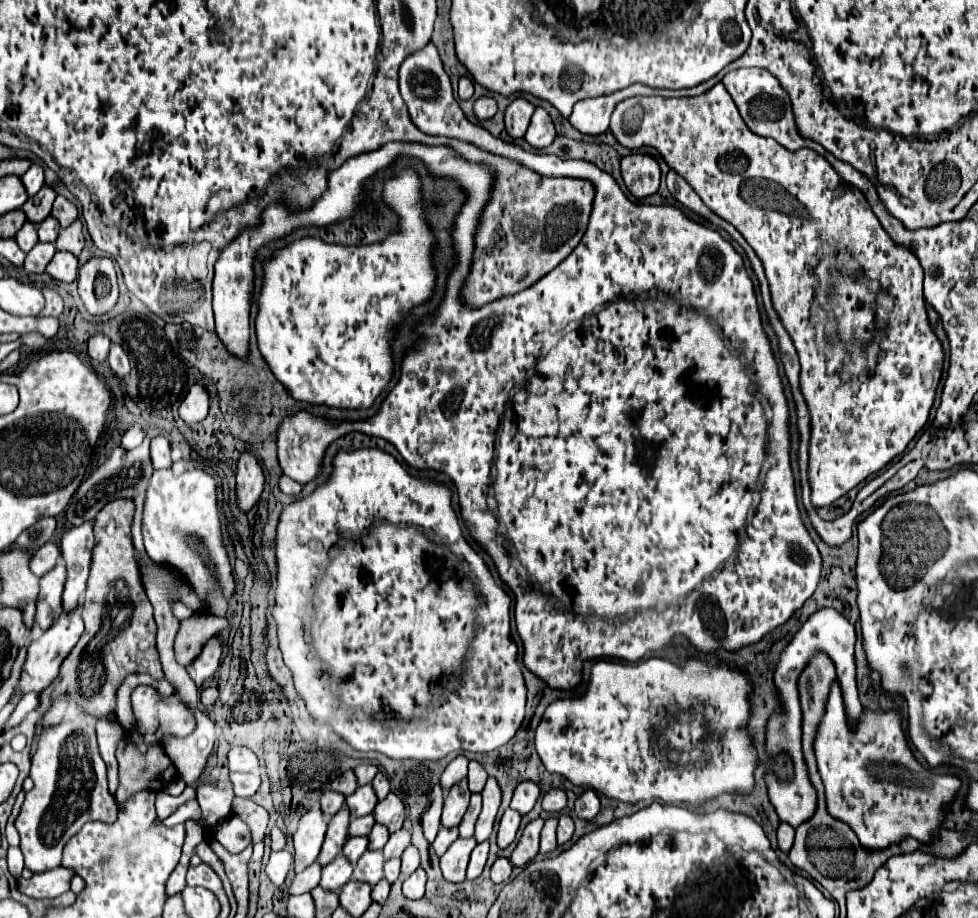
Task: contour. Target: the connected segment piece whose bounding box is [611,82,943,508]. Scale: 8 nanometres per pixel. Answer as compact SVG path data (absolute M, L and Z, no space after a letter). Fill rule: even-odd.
M721 82L705 94L693 98L627 98L619 102L611 114L611 132L625 148L657 148L663 160L693 186L699 198L715 214L731 222L761 258L771 286L773 306L779 312L785 330L793 338L801 360L801 392L811 412L809 480L813 504L817 508L833 504L859 482L885 468L895 456L903 454L907 444L915 438L915 434L925 426L929 418L929 410L935 400L935 388L941 378L943 352L937 336L927 322L927 308L923 304L923 270L915 264L915 256L911 254L911 250L897 248L891 242L891 238L875 218L871 206L867 204L865 196L857 188L845 184L831 168L831 164L817 152L809 148L789 152L773 138L753 134L745 126L735 102L731 100L729 92ZM823 242L837 250L835 258L839 266L846 267L846 262L851 258L857 260L861 268L858 273L869 280L877 280L879 286L883 286L887 292L893 292L895 298L895 306L891 310L891 326L887 333L881 335L879 342L877 366L875 370L853 378L853 382L843 382L839 374L827 374L827 358L819 352L815 330L809 324L815 286L819 284L819 278L813 270L821 262Z

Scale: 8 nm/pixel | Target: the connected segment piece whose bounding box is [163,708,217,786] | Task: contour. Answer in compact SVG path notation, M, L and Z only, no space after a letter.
M193 708L193 710L197 716L195 734L187 738L173 738L163 744L165 754L171 758L171 762L175 762L177 774L183 782L187 782L187 786L197 786L207 756L215 748L215 740L217 740L217 728L207 718L207 714L201 708Z

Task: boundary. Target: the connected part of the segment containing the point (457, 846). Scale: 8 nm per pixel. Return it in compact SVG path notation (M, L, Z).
M457 838L449 850L441 856L441 870L445 880L449 882L463 882L465 880L465 870L469 864L469 856L473 852L473 848L477 846L475 838Z

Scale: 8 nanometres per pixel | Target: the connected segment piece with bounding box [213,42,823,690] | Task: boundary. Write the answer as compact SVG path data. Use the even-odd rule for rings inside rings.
M429 42L423 50L417 50L417 54L411 54L411 56L407 56L405 58L405 62L401 64L401 68L399 68L399 88L401 88L401 96L403 96L403 100L405 100L405 104L407 104L407 108L409 108L409 114L411 114L411 120L413 120L413 124L419 128L419 130L423 130L423 132L427 132L427 134L435 134L435 136L449 136L449 138L459 138L459 140L465 140L465 142L471 142L471 144L475 144L475 146L479 146L481 150L489 150L489 152L493 152L493 154L501 154L501 156L507 156L507 158L513 158L513 160L517 160L519 164L523 164L523 166L527 166L527 168L531 168L531 170L535 170L535 172L539 172L539 174L543 174L543 176L571 176L571 178L587 178L587 180L593 180L593 184L595 184L595 202L593 202L593 212L591 212L591 220L589 220L589 226L587 226L587 232L585 232L585 236L583 236L583 242L579 242L579 246L573 250L573 254L571 254L571 258L567 258L567 262L561 262L551 274L545 274L539 282L535 282L533 286L531 286L531 290L521 290L519 294L513 294L513 296L507 296L507 298L499 298L499 302L489 302L487 306L481 306L479 310L475 310L475 308L469 308L465 302L463 302L463 282L467 280L467 274L471 272L471 254L473 254L473 246L475 246L475 222L479 222L479 210L483 210L483 206L487 204L487 198L491 198L491 190L493 190L493 184L495 184L495 174L491 174L491 170L487 170L487 166L479 166L477 162L463 162L463 158L459 158L459 154L455 154L455 150L451 150L449 146L427 146L427 144L419 144L419 142L387 142L385 146L381 146L379 150L373 150L373 152L369 152L369 154L359 154L359 156L355 156L355 158L349 158L347 162L343 162L343 166L339 166L339 168L335 168L335 170L331 170L329 172L329 176L327 176L327 190L323 192L323 196L321 198L317 198L313 204L311 204L311 208L307 208L307 210L297 210L297 212L291 212L283 202L273 202L273 204L269 204L263 212L261 212L261 220L259 220L259 224L257 226L253 226L253 228L243 228L223 250L221 250L221 254L219 254L219 260L217 260L217 264L215 264L215 278L213 278L213 312L215 312L215 324L217 324L217 334L219 334L219 338L223 340L223 344L227 346L227 350L231 350L233 354L237 354L239 358L243 358L243 354L245 354L245 350L247 350L247 328L249 328L249 300L251 300L251 290L253 290L253 258L255 258L255 252L257 252L257 248L259 246L263 246L267 240L271 240L271 238L279 238L279 236L285 236L285 234L291 234L293 230L297 230L297 228L301 228L301 226L327 226L327 224L333 224L333 222L337 222L337 220L343 220L343 218L349 218L349 216L353 216L353 212L355 212L355 208L361 204L361 200L363 200L363 192L361 192L361 186L363 186L363 182L369 178L369 176L373 176L379 168L383 168L383 166L387 166L387 164L391 164L393 160L395 160L395 156L399 156L399 154L407 154L407 156L417 156L417 158L421 158L425 164L427 164L427 168L435 174L435 176L445 176L445 178L453 178L453 180L457 180L459 184L461 184L461 188L467 192L467 204L463 206L463 210L461 210L461 214L457 216L457 220L455 220L455 232L453 232L453 240L455 240L455 248L457 248L457 258L459 258L459 264L457 264L457 268L455 268L455 272L449 276L449 282L447 282L447 292L445 292L445 300L443 300L443 304L439 306L439 318L435 318L435 320L431 320L431 322L425 322L425 324L421 324L419 326L419 332L423 334L423 340L415 346L415 350L413 352L409 352L407 356L405 356L405 360L403 360L403 366L401 366L401 378L399 378L399 382L395 384L395 388L387 394L387 398L383 400L383 404L381 404L381 412L379 414L375 414L371 420L367 420L367 422L343 422L343 424L339 424L337 428L333 428L333 426L329 426L323 418L313 418L313 416L291 416L291 418L285 418L285 422L281 424L281 428L279 428L279 434L277 434L277 446L279 446L279 464L281 464L281 468L283 468L283 474L285 476L289 476L289 478L293 478L293 480L297 480L297 482L301 482L301 484L307 484L307 482L311 482L311 480L315 480L319 474L321 474L321 462L323 462L323 458L325 458L325 452L327 452L327 448L329 448L329 444L333 444L335 440L339 440L339 438L343 438L345 434L349 434L349 432L363 432L363 434L367 434L367 436L377 436L377 438L383 438L383 440L387 440L387 442L391 442L397 450L399 450L399 454L403 456L403 460L411 466L411 468L415 468L415 470L435 470L435 472L443 472L443 474L447 474L449 478L451 478L451 482L455 484L455 488L457 488L457 494L459 494L459 510L461 510L461 518L463 518L463 522L465 522L465 526L467 526L467 530L469 530L469 534L475 538L475 542L491 556L491 560L495 562L495 566L497 566L497 572L499 572L499 576L501 576L501 580L513 590L513 594L515 594L515 600L517 600L517 614L515 614L515 622L517 622L517 632L519 632L519 636L521 636L521 642L523 642L523 664L525 664L525 668L529 670L529 672L533 672L535 676L539 676L549 688L557 688L557 690L575 690L575 686L581 682L581 678L583 678L583 662L585 660L597 660L597 658L617 658L617 660L625 660L625 662L637 662L637 660L641 660L647 652L651 652L651 650L665 650L665 648L669 648L671 644L673 644L673 640L675 640L675 636L679 634L679 636L685 636L687 640L689 640L689 644L697 650L697 652L703 652L703 654L717 654L721 648L723 650L731 650L731 652L735 652L735 650L739 650L739 648L743 648L743 646L749 646L749 644L755 644L755 642L759 642L765 634L769 634L771 630L775 630L777 626L781 626L781 624L785 624L801 606L803 606L803 602L815 592L815 588L817 588L817 584L819 584L819 578L821 578L821 568L823 568L823 560L821 560L821 554L819 554L819 550L817 550L817 544L815 544L815 540L811 538L811 534L809 534L809 530L807 530L807 526L805 526L805 522L803 522L803 518L801 518L801 510L799 510L799 506L797 506L797 494L795 494L795 478L793 478L793 472L791 472L791 458L789 458L789 452L791 452L791 434L789 434L789 406L787 403L787 398L785 398L785 392L783 392L783 384L781 384L781 378L779 378L779 370L777 370L777 362L775 362L775 356L773 356L773 350L771 350L771 342L769 342L769 336L765 334L765 330L763 330L763 324L761 324L761 314L759 314L759 304L757 304L757 296L755 296L755 290L753 290L753 282L751 282L751 278L749 278L749 274L747 274L747 270L745 270L745 264L743 264L743 258L735 252L735 248L725 240L725 238L721 238L721 234L719 232L715 232L715 230L711 230L711 228L707 228L707 226L703 226L703 224L699 224L699 222L693 222L691 218L687 218L677 206L649 206L649 204L635 204L635 202L631 202L625 194L623 194L623 190L619 188L619 184L615 182L615 178L611 178L611 174L603 174L603 170L599 170L597 166L591 166L591 162L575 162L575 160L561 160L561 158L555 158L553 154L535 154L535 152L525 152L523 148L519 148L519 146L513 146L513 144L509 144L509 142L503 142L501 138L495 138L489 130L485 130L483 126L477 126L477 124L473 124L473 122L469 122L467 120L467 116L463 114L463 110L461 110L461 106L459 106L459 102L453 98L453 90L451 90L451 80L449 80L449 76L447 76L447 72L443 70L443 62L441 62L441 58L439 58L439 52L437 52L437 48L435 48L435 44L433 42ZM579 308L599 308L599 312L597 314L591 314L591 316L587 316L587 318L583 318L583 322L581 322L581 326L575 330L575 332L569 332L569 334L565 334L559 342L557 342L557 346L555 348L551 348L551 352L547 352L547 356L543 358L543 362L541 360L537 360L537 364L535 364L535 368L533 368L533 374L525 380L525 384L521 384L521 388L517 390L517 394L513 396L513 412L515 412L515 416L513 416L513 430L509 430L507 432L507 446L499 446L499 450L495 448L495 480L493 480L493 484L491 484L491 462L493 462L493 444L495 444L495 430L499 428L499 418L501 418L501 414L503 414L503 410L505 410L505 402L507 402L507 398L509 398L509 392L511 392L511 388L513 388L513 368L525 368L525 372L529 374L529 362L531 362L531 358L529 358L529 346L525 346L525 342L529 340L531 342L531 338L533 336L537 336L537 334L541 334L543 332L543 322L553 322L553 318L563 318L563 316L573 316L573 314L579 314ZM489 484L491 484L491 488L493 488L493 498L495 498L495 502L497 502L497 508L495 508L495 512L497 512L497 522L495 522L495 518L491 516L491 510L487 508L487 502L485 502L485 492L487 492L487 488L489 488ZM759 491L761 500L759 500L759 504L757 505L757 514L754 514L753 516L753 494L755 492ZM498 524L501 524L503 526L503 530L505 530L505 535L501 534L498 531ZM516 558L517 562L525 568L525 574L527 574L527 582L521 582L521 578L519 578L519 574L517 573L517 564L516 564Z

